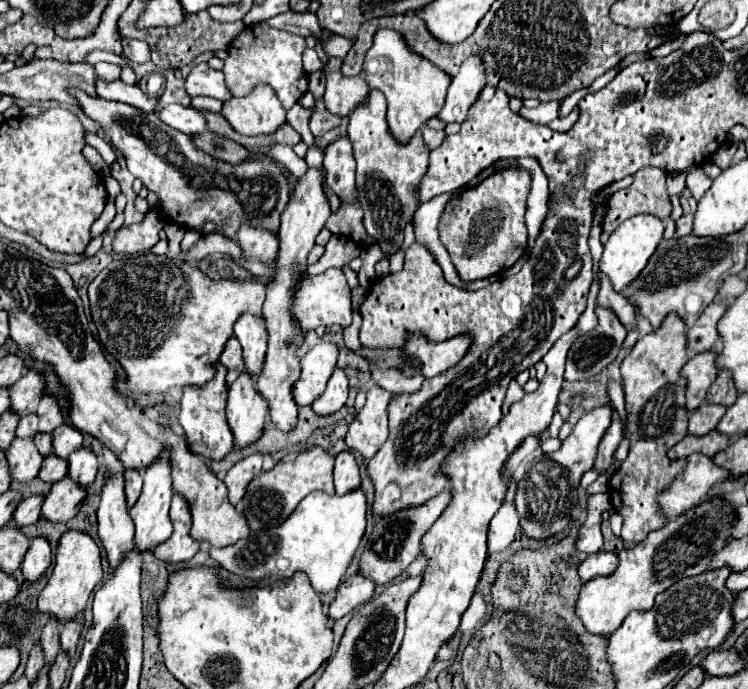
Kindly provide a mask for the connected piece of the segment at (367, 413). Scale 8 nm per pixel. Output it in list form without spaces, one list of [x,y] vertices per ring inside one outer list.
[[[371,386],[365,406],[349,424],[345,442],[349,450],[359,452],[363,458],[373,458],[387,440],[387,406],[395,394],[381,386]]]

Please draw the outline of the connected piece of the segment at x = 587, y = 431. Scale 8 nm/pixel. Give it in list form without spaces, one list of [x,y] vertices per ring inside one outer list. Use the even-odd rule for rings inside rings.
[[[605,404],[605,406],[599,406],[599,408],[585,412],[583,418],[575,424],[571,436],[567,436],[563,440],[563,444],[557,452],[543,454],[543,456],[535,458],[531,462],[531,470],[529,470],[529,464],[527,464],[525,474],[517,484],[519,494],[515,496],[515,506],[517,506],[517,512],[519,512],[519,526],[521,526],[521,532],[527,538],[549,540],[557,532],[561,532],[569,526],[571,510],[579,500],[577,488],[579,488],[581,476],[587,470],[591,470],[593,464],[595,464],[599,442],[603,440],[605,432],[611,426],[613,410],[615,408],[611,404]]]

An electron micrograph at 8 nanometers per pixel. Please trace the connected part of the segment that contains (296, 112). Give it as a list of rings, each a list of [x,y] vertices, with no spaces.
[[[299,102],[287,110],[287,122],[301,134],[301,138],[309,147],[315,146],[315,138],[307,126],[311,114],[313,114],[313,108],[303,108]]]

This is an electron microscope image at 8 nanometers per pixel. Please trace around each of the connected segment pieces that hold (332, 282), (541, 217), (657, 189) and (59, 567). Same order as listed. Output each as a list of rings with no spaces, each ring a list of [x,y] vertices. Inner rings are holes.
[[[327,270],[319,276],[307,276],[305,280],[301,280],[301,286],[297,286],[297,290],[299,292],[295,296],[295,304],[291,312],[305,332],[317,326],[339,324],[345,328],[351,324],[351,312],[353,312],[351,310],[351,288],[347,286],[345,274],[341,270]]]
[[[519,158],[517,160],[519,168],[525,168],[531,172],[533,184],[531,184],[531,194],[527,200],[527,214],[525,214],[525,224],[529,230],[529,250],[533,248],[537,236],[541,234],[541,226],[545,222],[547,210],[549,210],[549,178],[541,170],[537,158]]]
[[[661,170],[661,180],[635,180],[629,188],[609,196],[603,232],[613,234],[621,222],[635,214],[653,214],[665,220],[671,214],[665,178],[667,174]]]
[[[69,530],[61,536],[57,554],[55,554],[55,568],[53,574],[47,582],[47,586],[39,594],[39,612],[47,612],[53,618],[57,618],[61,624],[75,620],[83,614],[87,608],[87,600],[93,592],[93,588],[103,580],[103,570],[101,570],[101,554],[93,538],[85,532]]]

